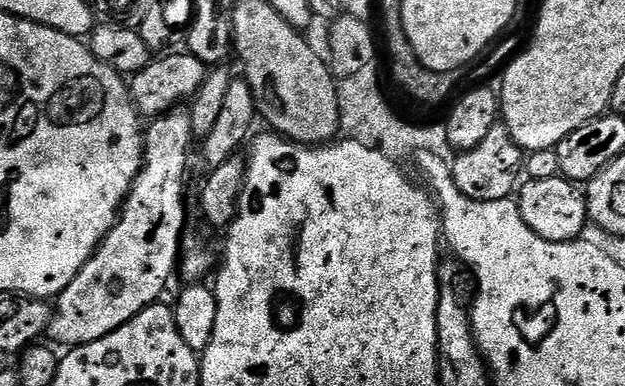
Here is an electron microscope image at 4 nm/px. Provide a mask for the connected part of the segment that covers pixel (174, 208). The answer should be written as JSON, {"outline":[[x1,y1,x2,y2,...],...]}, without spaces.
{"outline":[[175,110,149,121,144,132,142,169,134,179,134,185,118,213,118,221,112,226,102,245,88,258,88,262,68,282,68,286,56,297,52,308,48,336,55,345,63,344,63,349,79,348,81,344,96,342,112,330,124,326,136,314,140,314,149,304,157,304,163,299,162,291,176,276,180,264,180,253,184,247,182,231,186,228,186,204,182,195,186,192,186,163,190,160,190,143,195,143,194,127,185,111]]}

